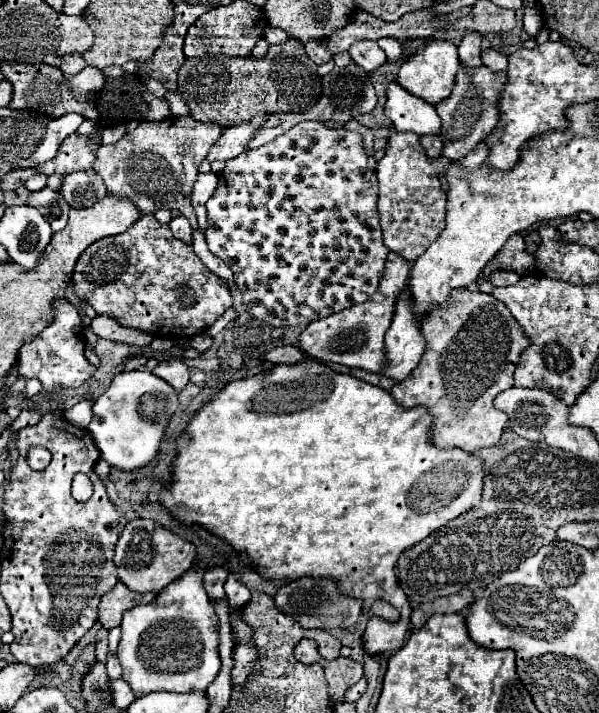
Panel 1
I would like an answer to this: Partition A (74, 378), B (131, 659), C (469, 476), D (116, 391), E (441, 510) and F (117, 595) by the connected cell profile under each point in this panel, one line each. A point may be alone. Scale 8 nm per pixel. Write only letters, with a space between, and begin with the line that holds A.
A
B
C E
D
F

